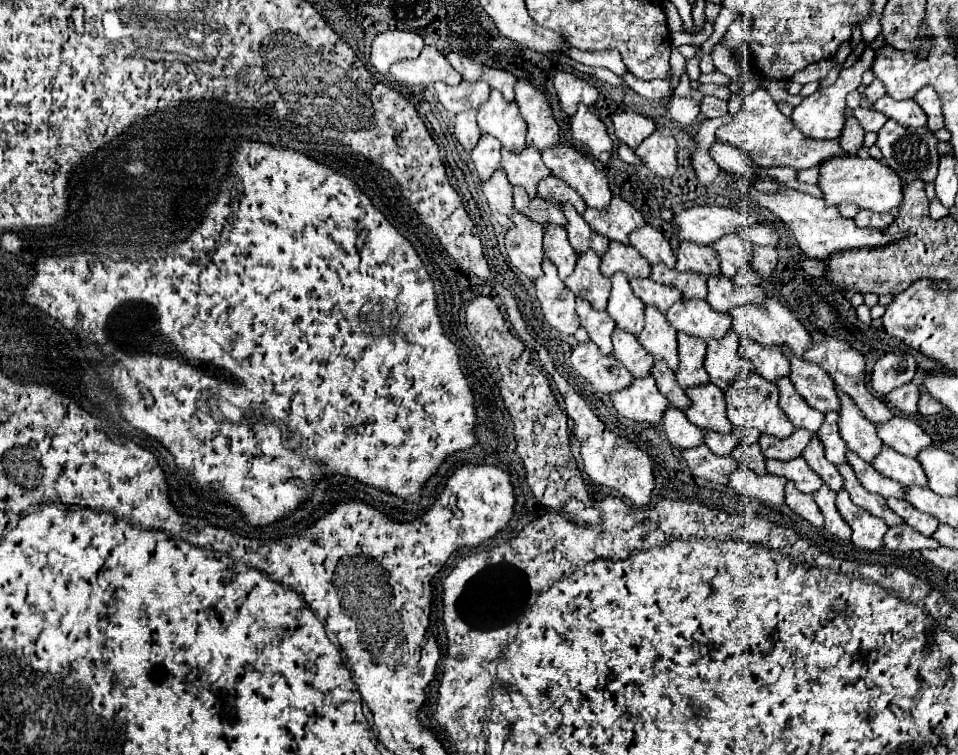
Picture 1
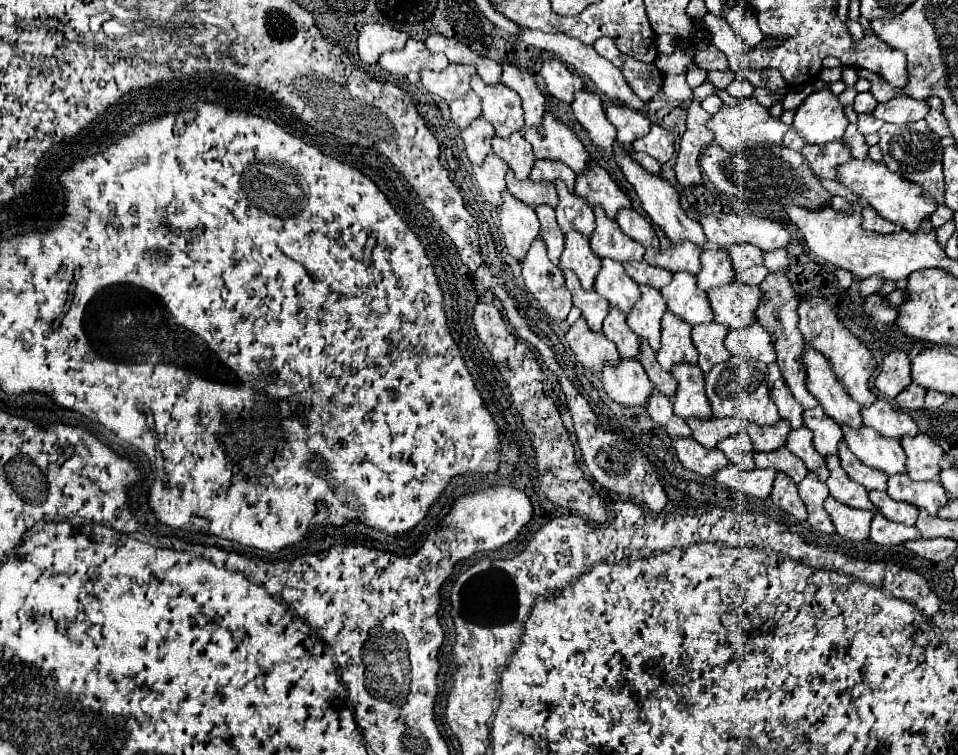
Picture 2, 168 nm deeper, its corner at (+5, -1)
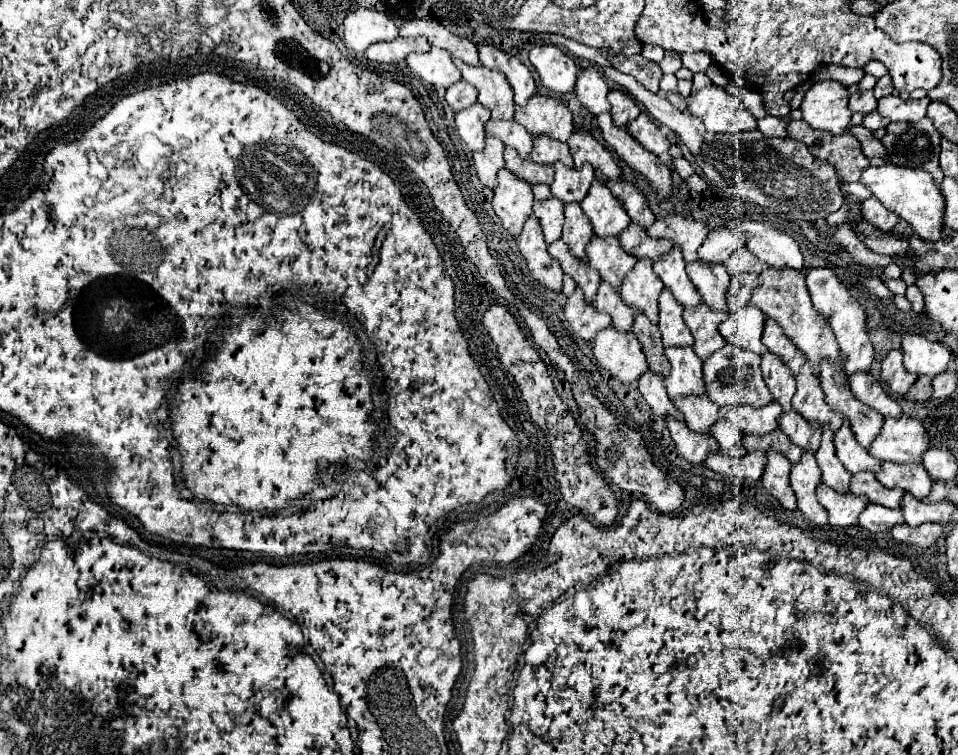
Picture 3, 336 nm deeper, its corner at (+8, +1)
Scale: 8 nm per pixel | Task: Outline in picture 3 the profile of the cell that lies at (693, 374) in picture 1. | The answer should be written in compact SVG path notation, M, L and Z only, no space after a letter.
M664 289L660 293L660 331L662 331L662 341L664 347L672 347L672 345L692 345L692 333L688 331L684 319L682 319L682 307L680 303L676 303L674 295Z

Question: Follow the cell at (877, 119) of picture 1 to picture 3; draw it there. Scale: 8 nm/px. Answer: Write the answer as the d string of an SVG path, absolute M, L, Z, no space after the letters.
M872 111L872 113L868 113L868 115L864 117L864 127L868 127L870 131L884 129L888 123L890 123L890 121L888 121L888 119L884 119L878 111Z

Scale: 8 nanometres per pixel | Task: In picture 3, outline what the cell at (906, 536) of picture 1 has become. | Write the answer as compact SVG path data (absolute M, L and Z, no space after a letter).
M868 503L868 507L860 513L858 523L868 531L878 533L878 531L890 531L894 525L904 523L904 517L902 517L902 511L892 511L888 507Z

